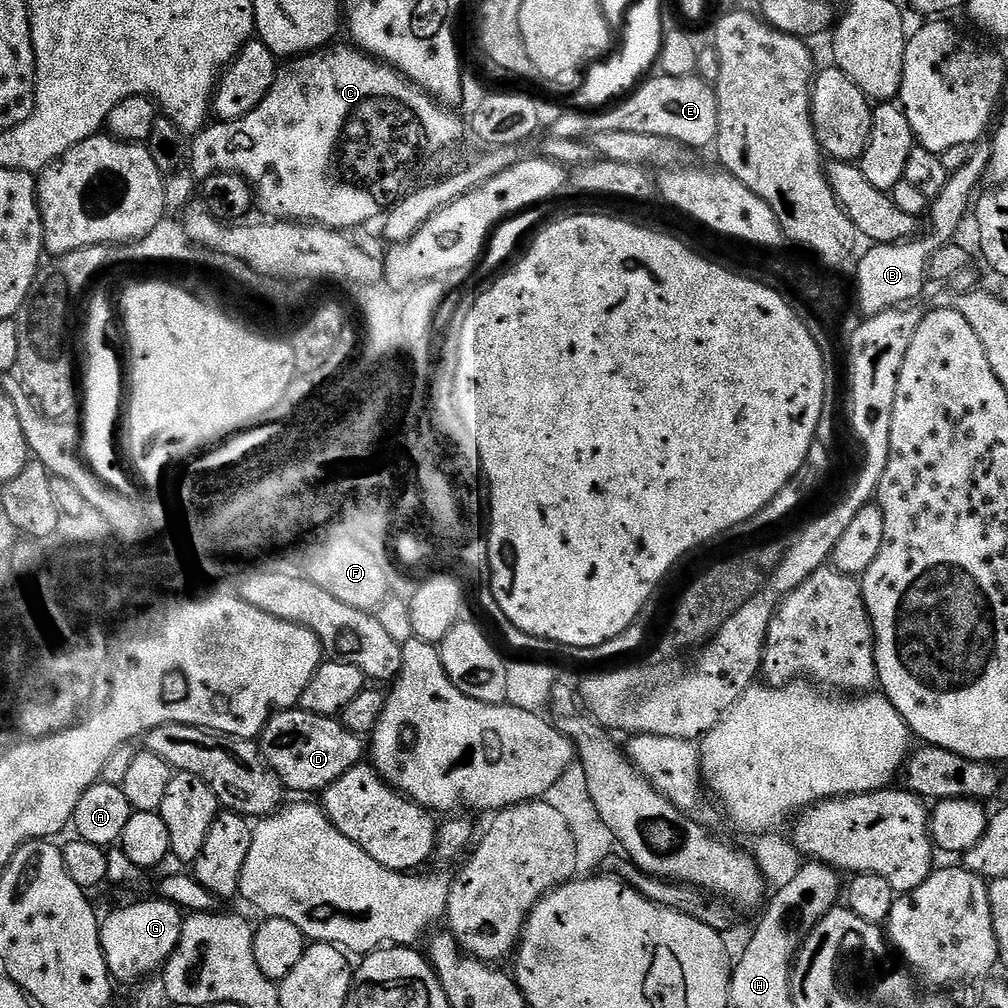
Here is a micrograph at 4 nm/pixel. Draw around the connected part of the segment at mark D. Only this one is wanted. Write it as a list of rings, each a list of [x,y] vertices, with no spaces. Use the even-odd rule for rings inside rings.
[[[299,706],[273,711],[258,737],[258,747],[264,761],[289,793],[323,793],[366,756],[365,741],[346,730],[339,718],[310,714]]]

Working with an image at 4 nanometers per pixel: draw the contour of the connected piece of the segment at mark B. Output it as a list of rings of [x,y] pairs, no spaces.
[[[980,142],[975,145],[970,154],[970,162],[966,162],[966,166],[962,166],[962,170],[951,173],[946,182],[946,190],[942,190],[942,194],[938,194],[936,199],[930,204],[930,217],[932,216],[932,236],[928,236],[925,240],[921,238],[913,238],[910,240],[901,240],[898,244],[877,244],[869,247],[869,252],[860,260],[860,265],[856,268],[856,300],[860,303],[860,308],[864,311],[865,317],[873,316],[879,312],[885,312],[891,308],[899,308],[901,306],[911,305],[911,300],[916,300],[924,292],[924,280],[929,279],[928,263],[930,258],[936,252],[937,247],[957,239],[956,231],[964,224],[964,219],[969,219],[970,209],[974,204],[974,197],[977,195],[976,187],[980,183],[985,183],[988,175],[988,163],[992,157],[991,147],[987,143]]]

